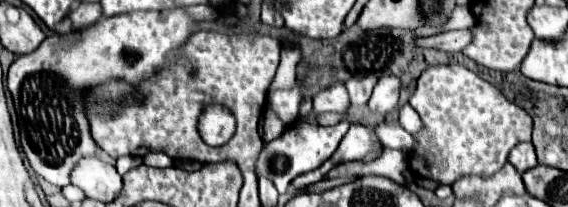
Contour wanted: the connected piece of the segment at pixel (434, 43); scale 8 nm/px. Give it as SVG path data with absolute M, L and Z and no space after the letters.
M469 29L447 31L447 33L439 33L435 37L419 39L419 41L415 41L415 45L421 49L437 49L437 51L453 53L453 51L461 51L469 43L469 37L471 37Z

